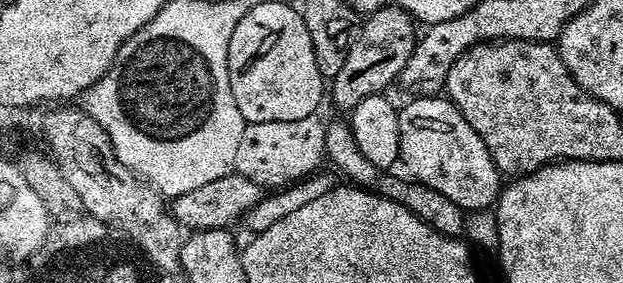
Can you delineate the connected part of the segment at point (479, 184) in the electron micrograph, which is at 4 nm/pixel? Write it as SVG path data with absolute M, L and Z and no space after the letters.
M417 96L411 99L413 101L407 103L405 106L402 105L399 111L398 118L398 140L399 140L399 154L400 154L400 163L402 167L406 167L408 174L416 183L420 183L426 185L429 188L433 188L433 190L437 190L437 192L441 192L444 196L447 196L450 200L458 205L463 211L476 211L476 210L484 210L492 207L494 205L495 200L498 199L498 195L501 191L502 187L502 179L501 173L499 169L496 167L495 163L492 160L492 156L488 152L488 148L485 146L483 141L481 141L480 135L477 134L475 130L473 130L472 126L469 125L464 118L464 116L457 110L454 103L451 100L447 99L443 96Z

